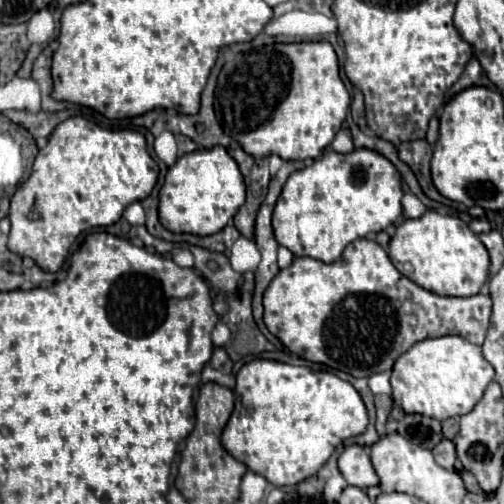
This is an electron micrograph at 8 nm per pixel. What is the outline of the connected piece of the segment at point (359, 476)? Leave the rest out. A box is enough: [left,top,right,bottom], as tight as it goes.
[339,445,379,489]

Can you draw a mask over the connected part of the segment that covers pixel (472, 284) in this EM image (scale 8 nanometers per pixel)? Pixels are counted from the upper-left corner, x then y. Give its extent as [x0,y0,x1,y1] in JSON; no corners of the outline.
[389,211,489,295]

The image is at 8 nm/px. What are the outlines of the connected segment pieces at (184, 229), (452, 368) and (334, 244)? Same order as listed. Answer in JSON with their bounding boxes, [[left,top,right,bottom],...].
[[159,147,245,235],[391,335,495,421],[273,149,403,269]]

